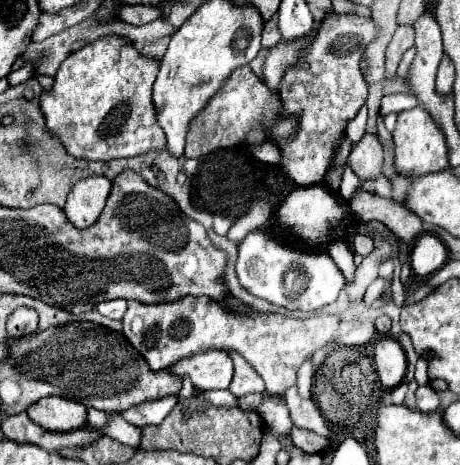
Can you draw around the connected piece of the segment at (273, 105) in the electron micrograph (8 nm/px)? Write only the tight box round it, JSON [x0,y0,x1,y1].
[186,66,298,158]

